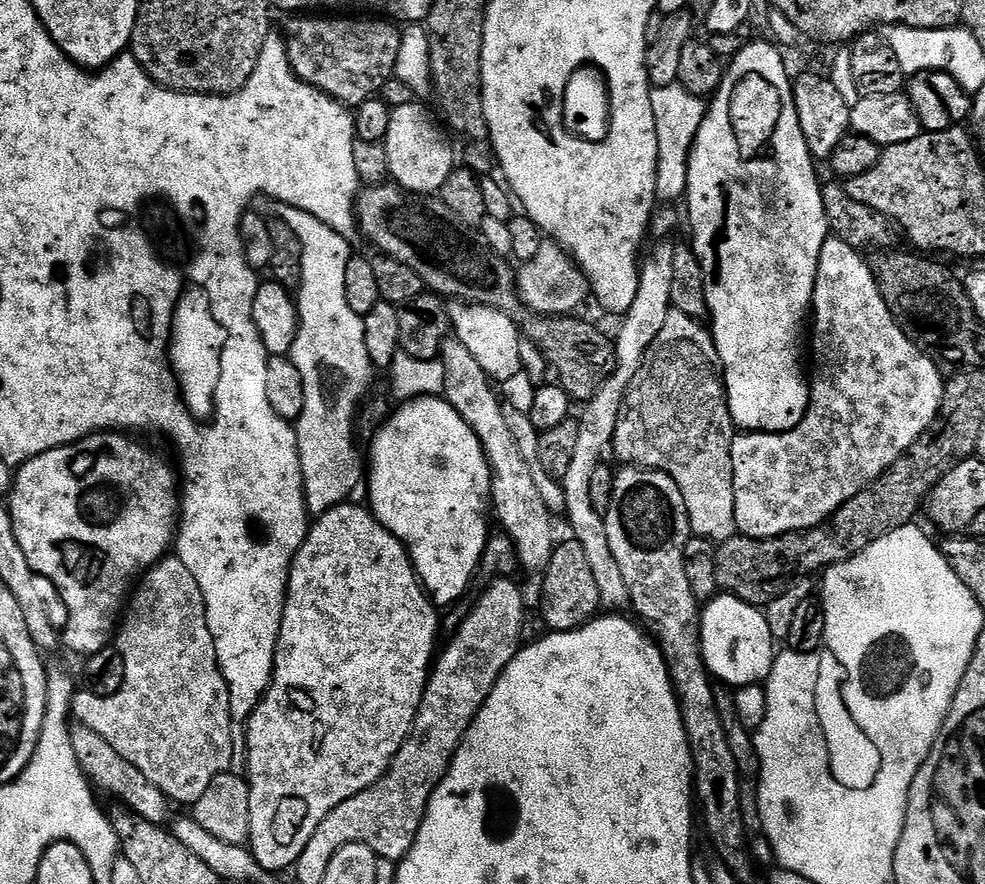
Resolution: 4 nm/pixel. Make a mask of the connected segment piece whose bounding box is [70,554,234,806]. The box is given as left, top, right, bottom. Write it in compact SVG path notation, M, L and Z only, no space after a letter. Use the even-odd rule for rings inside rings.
M172 554L159 560L135 585L118 628L118 651L126 666L122 690L113 696L94 696L87 690L77 691L72 697L71 715L77 725L94 730L94 734L102 734L102 738L106 738L126 762L138 766L138 770L146 774L148 781L158 786L169 801L194 806L198 798L206 794L210 782L233 767L234 701L218 666L214 638L206 622L202 590L179 556Z

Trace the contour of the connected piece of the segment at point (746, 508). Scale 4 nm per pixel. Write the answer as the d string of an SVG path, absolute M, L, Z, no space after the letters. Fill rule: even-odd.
M829 238L822 246L818 262L816 289L812 295L810 309L810 340L812 336L812 368L810 364L810 391L808 394L808 413L794 430L789 432L744 432L737 435L732 442L732 473L734 474L734 518L739 535L749 536L755 540L769 540L775 536L785 536L791 532L806 532L810 528L819 528L835 516L839 508L852 500L863 488L868 487L887 472L899 456L908 451L911 444L920 439L920 435L936 421L940 415L940 406L944 403L945 377L940 377L937 361L925 356L906 338L906 334L894 322L886 302L876 285L869 261L863 260L861 253L851 248L846 242Z

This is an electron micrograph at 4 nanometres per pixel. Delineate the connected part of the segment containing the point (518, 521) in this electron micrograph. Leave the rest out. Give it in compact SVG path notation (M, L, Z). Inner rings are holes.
M455 338L445 340L438 359L444 363L446 382L444 383L443 399L447 400L458 414L478 434L478 442L488 459L492 471L492 495L490 497L494 516L500 519L503 535L512 539L516 547L516 558L521 569L528 572L543 573L552 557L554 539L552 540L552 520L554 513L542 502L542 494L538 494L534 482L530 478L530 470L522 454L518 454L518 442L514 442L514 434L510 434L510 426L506 422L505 405L500 405L498 397L492 393L493 381L488 379L486 370L478 366L474 354L462 346Z

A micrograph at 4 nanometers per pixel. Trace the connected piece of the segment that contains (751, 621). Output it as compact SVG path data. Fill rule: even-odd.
M718 594L703 605L700 613L700 634L704 664L721 685L737 690L767 681L778 652L777 649L772 649L774 639L770 626L767 625L765 613L757 605L747 604L737 596Z

